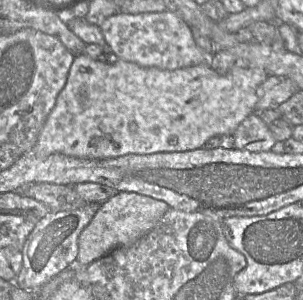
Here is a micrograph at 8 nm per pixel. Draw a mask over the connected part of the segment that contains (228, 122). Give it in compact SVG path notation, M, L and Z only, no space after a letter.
M85 54L75 56L65 86L32 151L39 158L59 153L77 158L107 159L127 154L196 150L204 147L212 137L234 134L242 121L255 112L258 89L268 77L260 68L238 67L221 75L208 64L163 70L115 58L101 62Z

